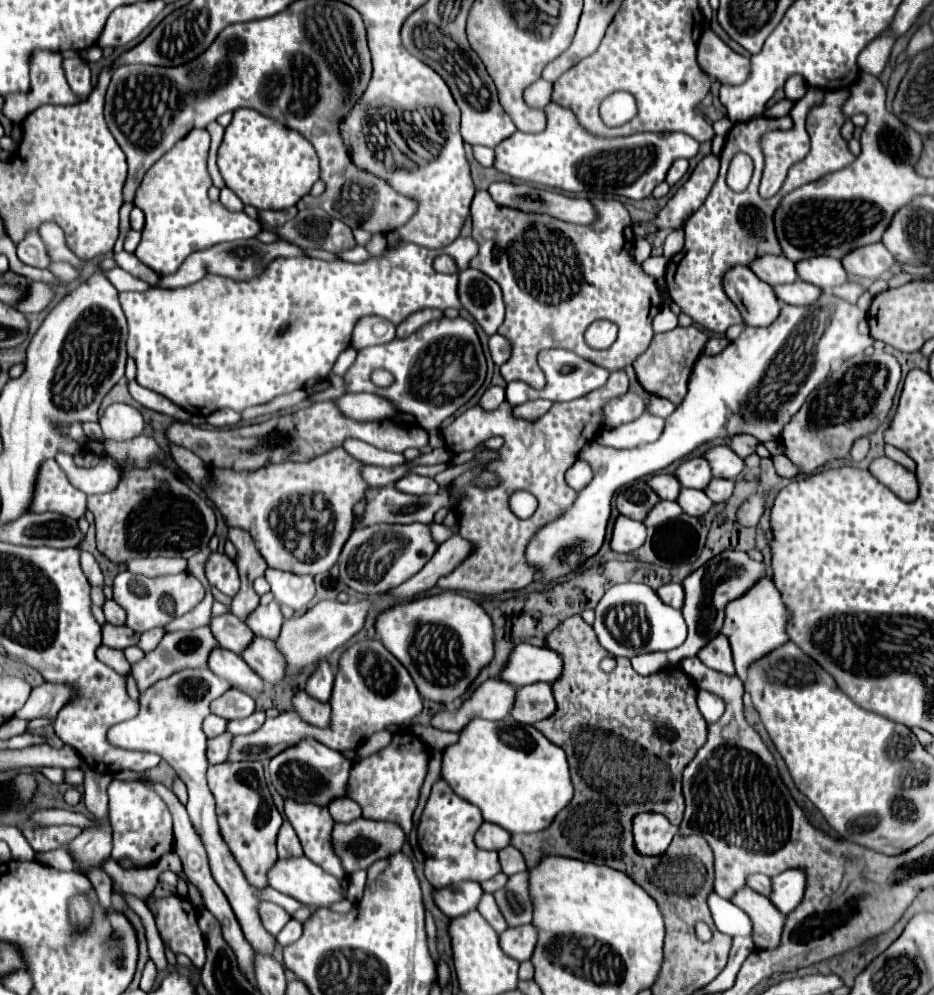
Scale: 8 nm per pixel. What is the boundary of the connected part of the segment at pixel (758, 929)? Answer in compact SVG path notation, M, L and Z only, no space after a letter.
M740 889L736 891L730 901L744 909L752 921L752 941L756 949L774 949L780 943L780 933L784 927L784 913L780 913L768 897L752 891Z

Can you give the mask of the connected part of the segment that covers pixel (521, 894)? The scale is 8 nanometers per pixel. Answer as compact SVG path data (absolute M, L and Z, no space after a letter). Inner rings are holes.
M526 871L510 875L508 883L492 895L508 927L528 925L532 921L532 901L528 893L528 873Z

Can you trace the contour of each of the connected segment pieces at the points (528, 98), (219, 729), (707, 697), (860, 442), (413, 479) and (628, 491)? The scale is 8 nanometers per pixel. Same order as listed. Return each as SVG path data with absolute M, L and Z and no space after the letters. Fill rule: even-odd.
M538 79L532 87L528 87L524 91L524 101L530 107L544 109L544 105L550 103L550 93L552 93L552 85L548 81L544 81L544 79Z
M208 715L202 723L202 731L206 737L216 737L226 731L226 719L222 719L218 715Z
M698 689L698 697L696 699L698 699L698 709L700 709L700 713L704 715L704 719L708 723L718 721L718 717L722 717L722 713L724 713L724 701L720 701L720 697L710 695L708 691Z
M860 437L860 439L856 439L854 445L852 445L852 449L850 449L850 457L852 457L852 461L854 461L854 463L862 461L862 459L866 457L868 449L870 449L870 439L868 439L868 437Z
M416 473L404 475L400 481L396 481L396 487L404 493L410 493L410 495L424 495L424 493L436 493L438 491L438 483L434 479L420 477Z
M640 479L618 491L616 509L620 515L642 521L646 517L648 509L652 509L652 505L656 505L658 501L660 501L658 495L652 489L648 489L644 479Z

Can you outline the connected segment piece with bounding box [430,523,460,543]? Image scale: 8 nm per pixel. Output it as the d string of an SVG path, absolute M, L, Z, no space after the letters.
M430 523L430 527L432 527L432 535L436 537L436 541L438 543L442 543L444 541L444 537L452 537L452 535L456 535L458 531L460 531L460 525L456 525L456 527L444 527L444 525L438 525L438 523Z

